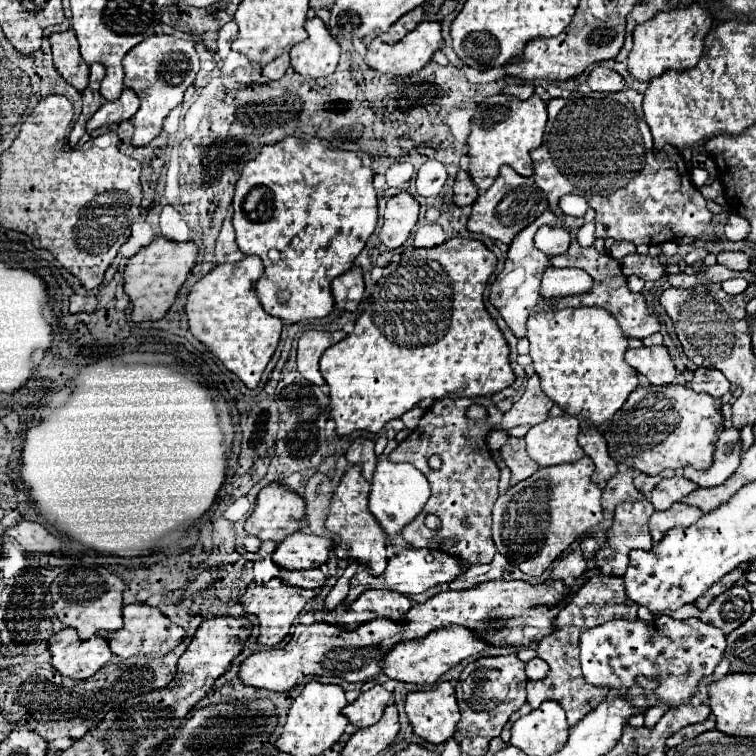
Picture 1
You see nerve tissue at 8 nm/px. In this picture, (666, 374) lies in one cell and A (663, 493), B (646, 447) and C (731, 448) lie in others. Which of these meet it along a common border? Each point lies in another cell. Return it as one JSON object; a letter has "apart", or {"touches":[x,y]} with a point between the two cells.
{"A":"apart","B":{"touches":[661,384]},"C":"apart"}

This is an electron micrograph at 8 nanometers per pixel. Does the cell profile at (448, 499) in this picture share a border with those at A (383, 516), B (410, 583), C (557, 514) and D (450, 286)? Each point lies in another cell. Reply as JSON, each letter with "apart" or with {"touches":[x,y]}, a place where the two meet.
{"A":{"touches":[426,480]},"B":{"touches":[443,550]},"C":{"touches":[491,524]},"D":{"touches":[462,396]}}

